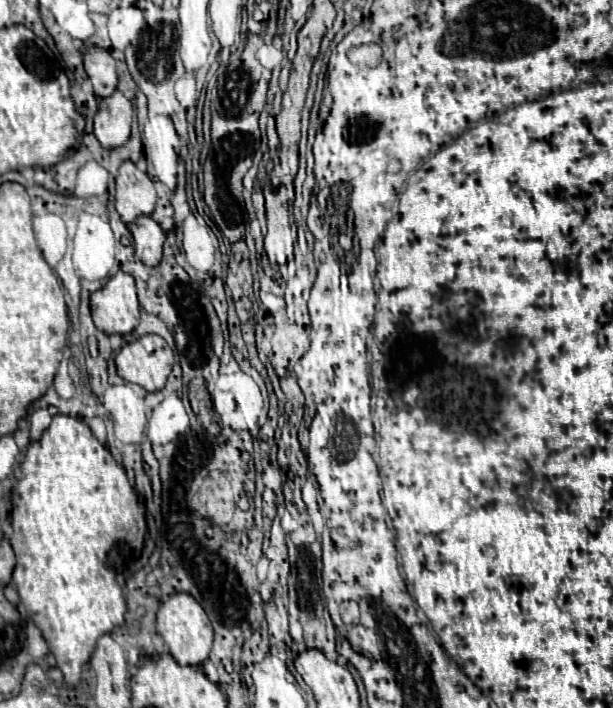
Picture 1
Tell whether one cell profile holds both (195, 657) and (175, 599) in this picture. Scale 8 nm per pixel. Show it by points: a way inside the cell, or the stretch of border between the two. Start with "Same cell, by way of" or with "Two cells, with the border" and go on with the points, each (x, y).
Same cell, by way of (192, 630), (180, 612)

